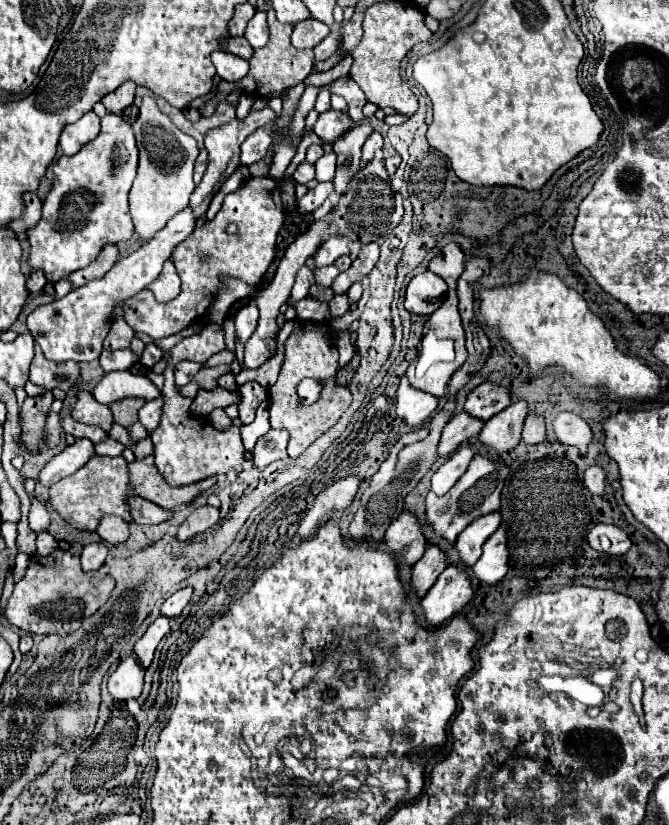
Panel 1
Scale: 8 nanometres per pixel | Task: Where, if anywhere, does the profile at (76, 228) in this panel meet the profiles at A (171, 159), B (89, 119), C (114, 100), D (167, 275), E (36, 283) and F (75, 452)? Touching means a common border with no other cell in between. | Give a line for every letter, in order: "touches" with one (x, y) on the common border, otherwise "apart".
A: touches (134, 179)
B: touches (87, 142)
C: touches (114, 112)
D: apart
E: touches (43, 271)
F: apart

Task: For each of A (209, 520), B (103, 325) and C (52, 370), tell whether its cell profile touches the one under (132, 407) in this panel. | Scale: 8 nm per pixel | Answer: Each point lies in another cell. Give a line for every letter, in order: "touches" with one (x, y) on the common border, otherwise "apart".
A: apart
B: apart
C: apart

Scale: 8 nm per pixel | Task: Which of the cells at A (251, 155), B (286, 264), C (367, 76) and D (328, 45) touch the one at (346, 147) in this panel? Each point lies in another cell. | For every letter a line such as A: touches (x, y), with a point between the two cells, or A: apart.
A: apart
B: touches (349, 182)
C: apart
D: apart

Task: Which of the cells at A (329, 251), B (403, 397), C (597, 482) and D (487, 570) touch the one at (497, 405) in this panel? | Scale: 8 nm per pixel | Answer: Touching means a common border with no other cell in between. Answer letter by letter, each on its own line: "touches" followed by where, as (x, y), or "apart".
A: apart
B: apart
C: apart
D: apart

